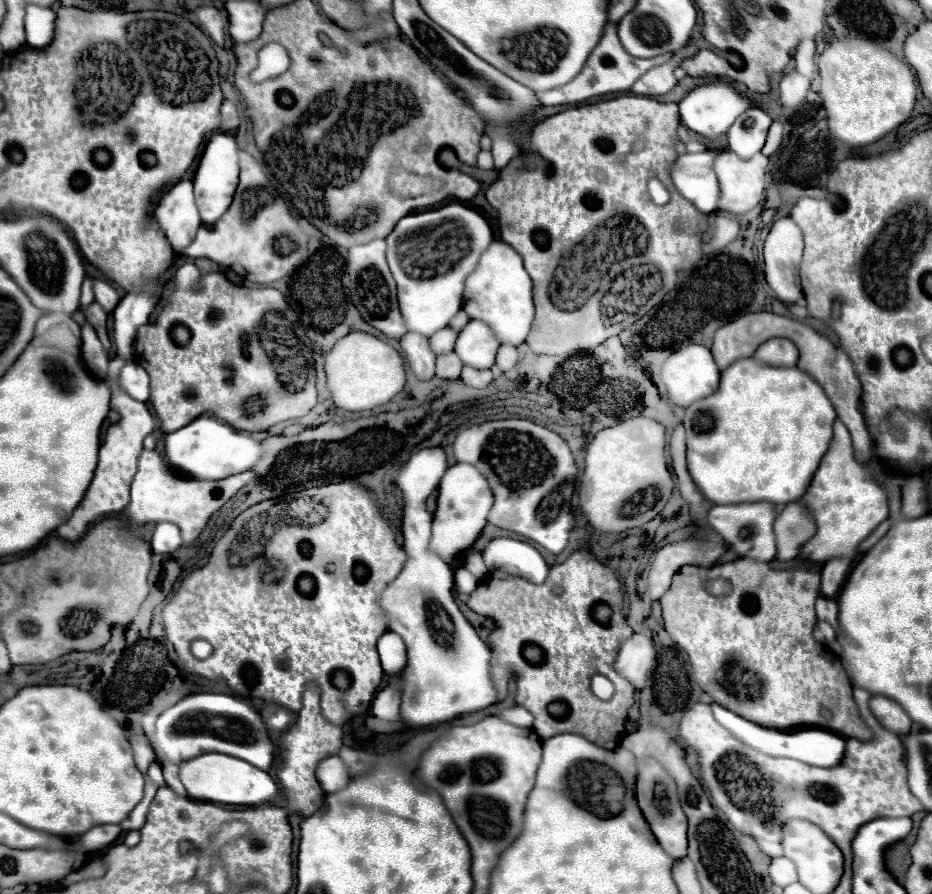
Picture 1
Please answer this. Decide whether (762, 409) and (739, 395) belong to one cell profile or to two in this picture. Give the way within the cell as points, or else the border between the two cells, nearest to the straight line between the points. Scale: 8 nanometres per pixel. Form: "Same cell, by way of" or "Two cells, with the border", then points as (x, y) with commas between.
Same cell, by way of (749, 403)

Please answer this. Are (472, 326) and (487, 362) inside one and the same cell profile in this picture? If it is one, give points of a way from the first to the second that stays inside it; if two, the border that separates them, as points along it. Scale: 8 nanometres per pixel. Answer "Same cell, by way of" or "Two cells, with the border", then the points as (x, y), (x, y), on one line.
Same cell, by way of (478, 344)

